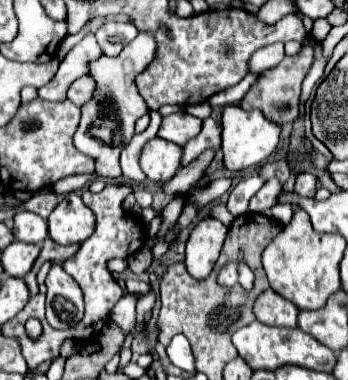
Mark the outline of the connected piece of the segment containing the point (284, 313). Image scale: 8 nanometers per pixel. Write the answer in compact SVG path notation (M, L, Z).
M271 288L265 290L257 302L255 302L255 316L259 322L267 326L283 326L283 328L295 328L297 326L297 316L299 308L273 292Z

